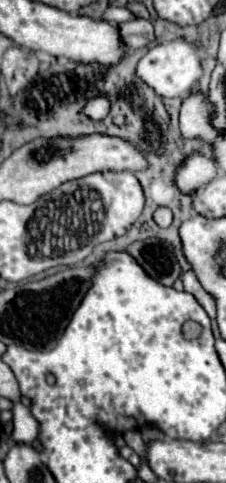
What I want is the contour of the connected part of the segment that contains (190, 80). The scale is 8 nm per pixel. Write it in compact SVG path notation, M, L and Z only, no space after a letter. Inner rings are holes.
M176 38L164 44L158 44L148 50L148 54L138 62L136 68L138 76L156 90L156 94L174 98L190 92L190 88L200 80L202 76L202 60L198 56L198 44L190 42L186 38Z

